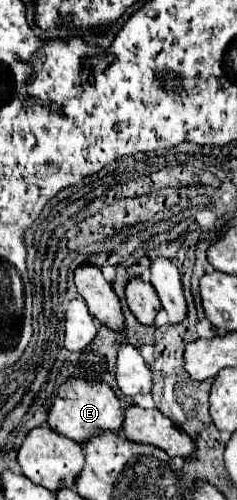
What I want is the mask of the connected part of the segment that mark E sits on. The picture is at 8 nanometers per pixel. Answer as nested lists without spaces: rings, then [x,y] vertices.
[[[68,380],[60,386],[58,396],[52,400],[52,408],[48,414],[48,426],[54,428],[58,434],[66,434],[74,442],[82,444],[88,438],[98,436],[102,432],[118,434],[124,422],[124,408],[116,398],[114,390],[104,382],[88,382],[88,380]]]

